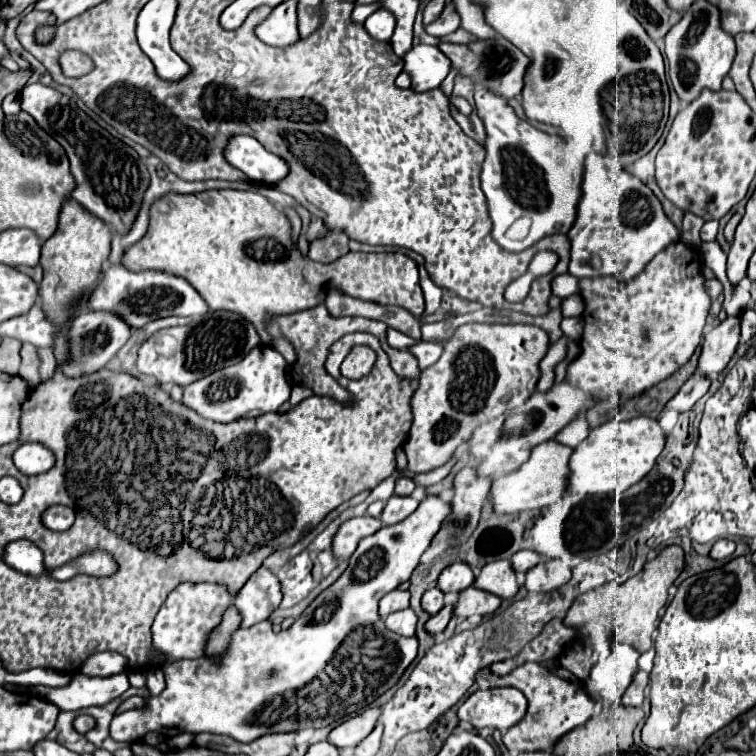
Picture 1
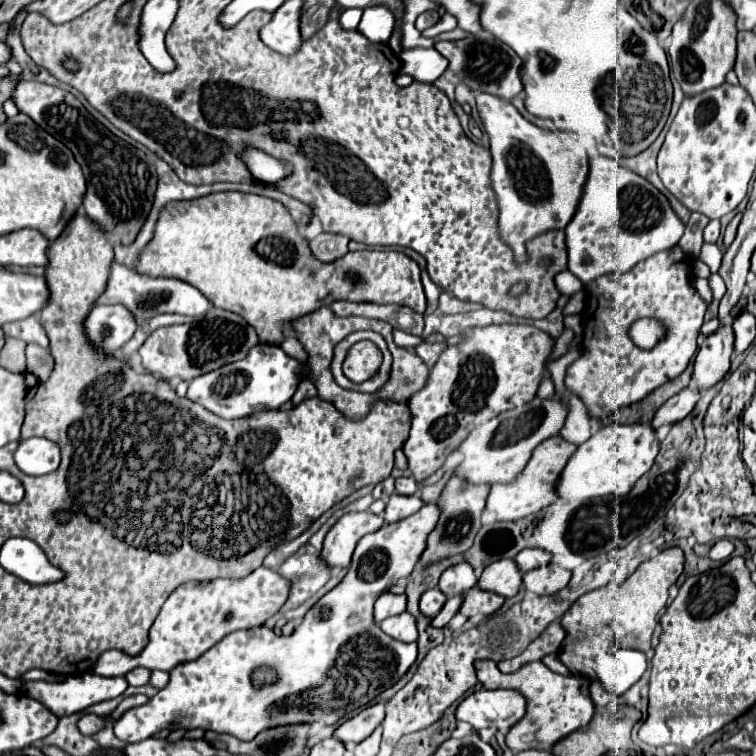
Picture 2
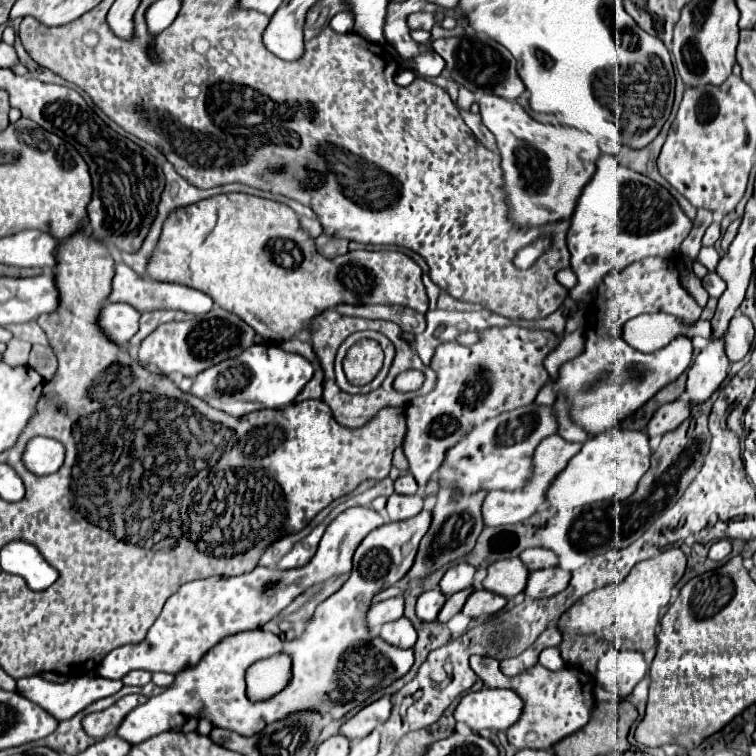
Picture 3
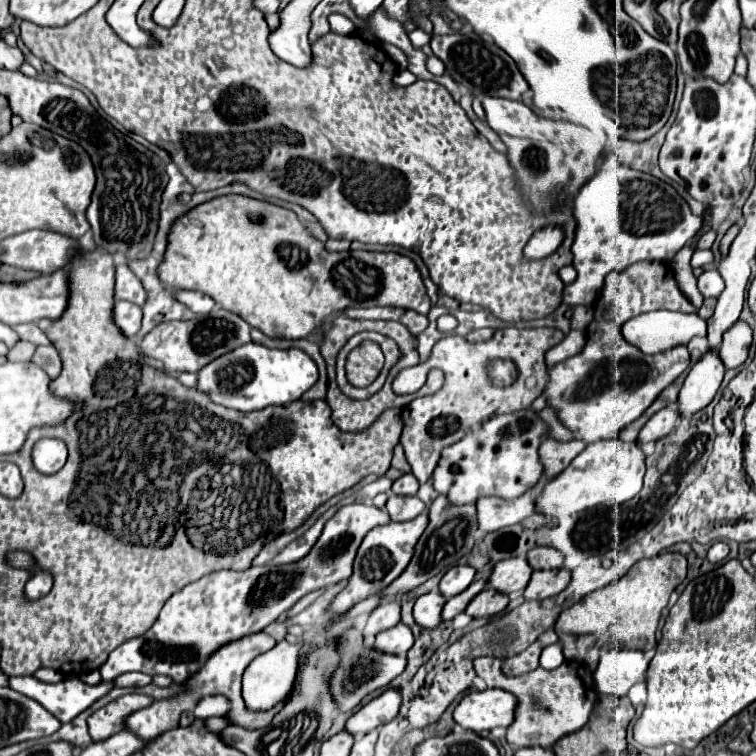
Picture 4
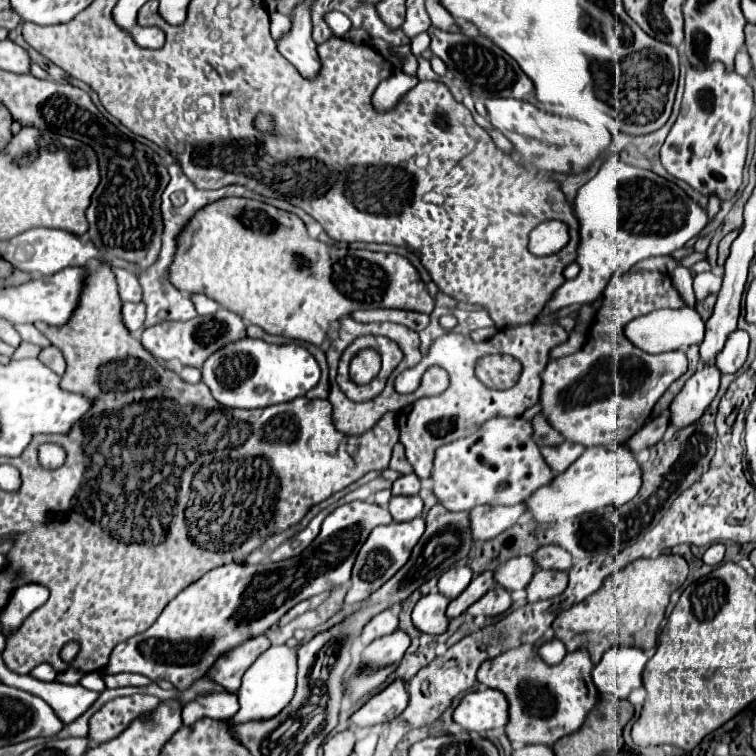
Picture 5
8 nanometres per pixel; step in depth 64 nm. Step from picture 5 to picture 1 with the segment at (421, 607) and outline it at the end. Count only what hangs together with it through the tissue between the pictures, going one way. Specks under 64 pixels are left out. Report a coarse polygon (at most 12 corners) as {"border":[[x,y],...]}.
{"border":[[432,588],[422,596],[422,608],[432,616],[444,608],[442,590]]}

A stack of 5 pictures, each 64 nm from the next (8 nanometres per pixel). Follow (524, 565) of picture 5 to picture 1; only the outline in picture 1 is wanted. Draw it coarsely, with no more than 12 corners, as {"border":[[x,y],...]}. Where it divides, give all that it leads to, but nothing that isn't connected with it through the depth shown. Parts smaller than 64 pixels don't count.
{"border":[[508,560],[490,562],[476,588],[500,598],[516,596],[520,584]]}

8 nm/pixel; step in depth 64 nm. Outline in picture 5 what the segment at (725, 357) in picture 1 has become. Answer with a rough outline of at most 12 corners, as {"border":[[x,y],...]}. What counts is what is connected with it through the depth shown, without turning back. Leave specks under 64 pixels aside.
{"border":[[706,362],[676,394],[672,424],[696,422],[714,400],[720,368]]}

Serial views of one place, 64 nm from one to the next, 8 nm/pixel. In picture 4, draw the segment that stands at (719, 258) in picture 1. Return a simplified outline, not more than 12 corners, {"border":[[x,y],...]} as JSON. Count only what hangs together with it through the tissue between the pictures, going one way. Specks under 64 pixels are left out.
{"border":[[696,250],[692,266],[706,266],[714,262],[712,250]]}

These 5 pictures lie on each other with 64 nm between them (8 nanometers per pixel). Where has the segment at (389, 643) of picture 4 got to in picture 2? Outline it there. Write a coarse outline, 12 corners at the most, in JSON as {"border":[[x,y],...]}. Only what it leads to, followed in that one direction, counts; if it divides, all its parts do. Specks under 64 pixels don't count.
{"border":[[410,612],[390,616],[382,630],[402,642],[418,640]]}

